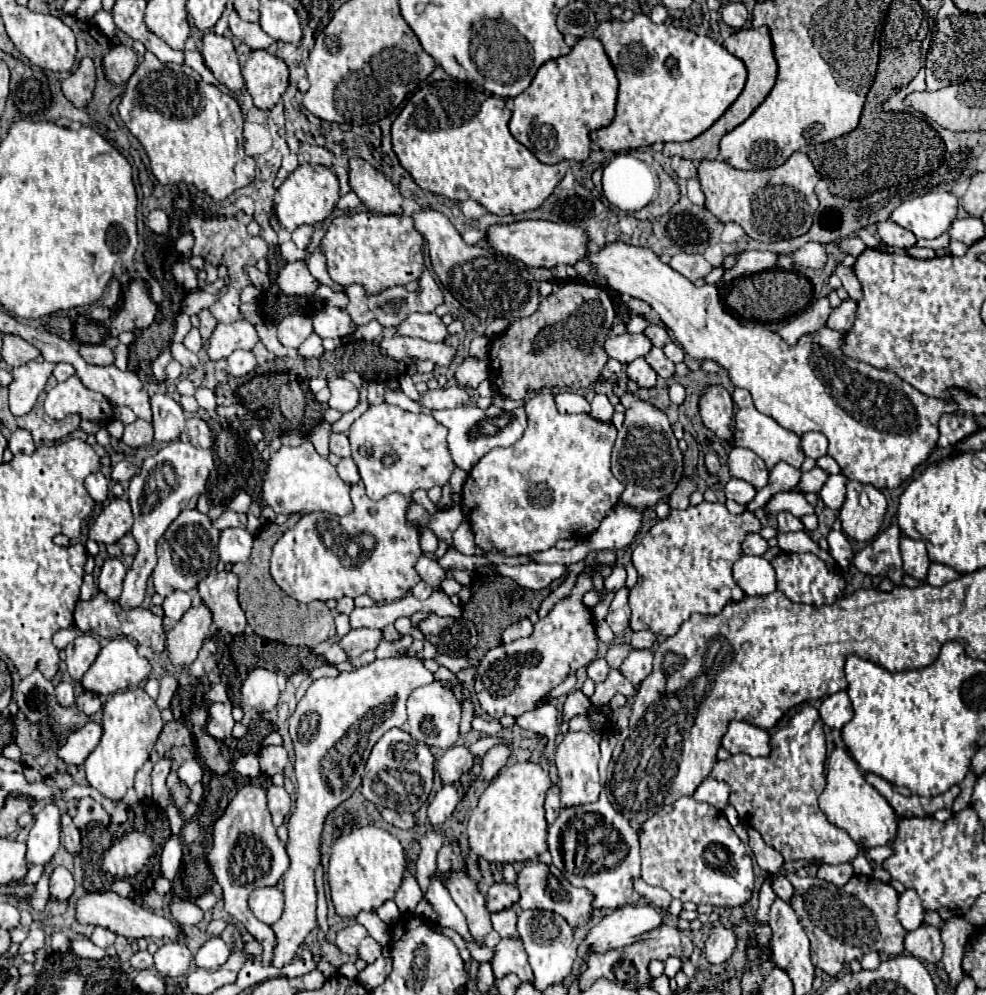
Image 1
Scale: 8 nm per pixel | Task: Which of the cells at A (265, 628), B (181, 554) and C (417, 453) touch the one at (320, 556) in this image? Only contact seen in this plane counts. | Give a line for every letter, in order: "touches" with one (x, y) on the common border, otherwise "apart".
A: touches (269, 567)
B: apart
C: touches (381, 497)

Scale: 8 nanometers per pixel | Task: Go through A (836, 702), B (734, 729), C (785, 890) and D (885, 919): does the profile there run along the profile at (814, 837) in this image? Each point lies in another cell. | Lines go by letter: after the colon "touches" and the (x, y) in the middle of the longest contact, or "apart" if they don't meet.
A: touches (821, 719)
B: touches (758, 756)
C: apart
D: touches (766, 843)

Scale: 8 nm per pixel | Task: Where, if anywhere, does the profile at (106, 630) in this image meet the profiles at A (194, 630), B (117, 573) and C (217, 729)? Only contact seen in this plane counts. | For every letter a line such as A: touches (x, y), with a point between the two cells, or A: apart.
A: touches (165, 639)
B: touches (107, 595)
C: apart

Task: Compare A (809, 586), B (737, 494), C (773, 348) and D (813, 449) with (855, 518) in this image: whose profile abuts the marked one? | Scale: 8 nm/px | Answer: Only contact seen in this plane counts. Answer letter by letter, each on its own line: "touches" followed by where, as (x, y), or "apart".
A: apart
B: apart
C: touches (865, 483)
D: apart

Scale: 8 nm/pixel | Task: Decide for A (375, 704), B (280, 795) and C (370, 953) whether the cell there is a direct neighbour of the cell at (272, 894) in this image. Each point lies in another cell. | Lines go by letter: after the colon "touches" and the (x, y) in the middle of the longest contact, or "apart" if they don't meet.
A: touches (283, 905)
B: apart
C: apart

